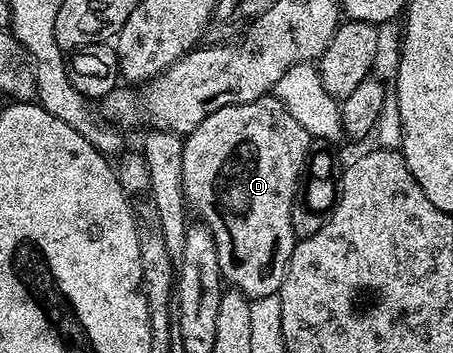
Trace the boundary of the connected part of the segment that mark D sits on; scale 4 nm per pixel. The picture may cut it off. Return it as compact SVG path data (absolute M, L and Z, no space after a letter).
M274 95L259 97L244 105L221 107L221 111L213 111L209 119L201 119L199 126L186 134L183 142L186 204L192 210L195 208L199 212L198 220L213 231L224 282L250 299L278 293L287 274L287 264L291 262L297 240L291 222L291 208L299 176L309 161L307 148L310 145L313 145L313 139L305 127L289 115Z

